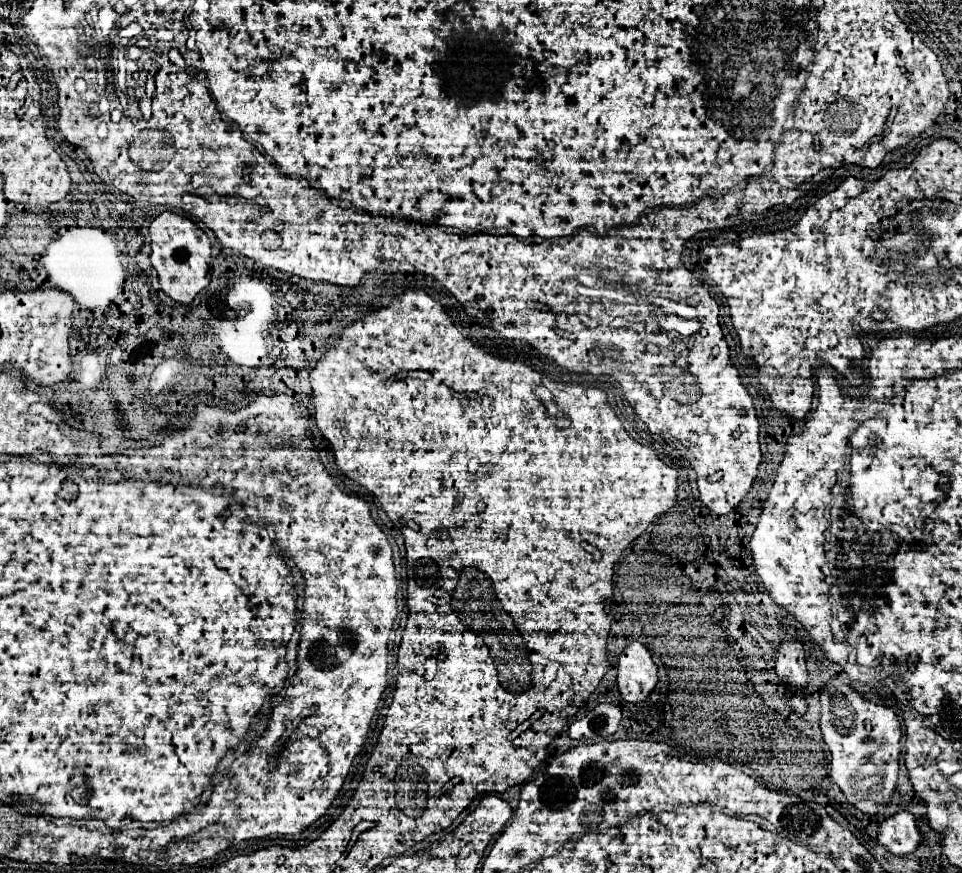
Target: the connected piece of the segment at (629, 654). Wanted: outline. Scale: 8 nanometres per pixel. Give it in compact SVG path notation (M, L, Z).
M629 642L619 658L617 686L621 698L631 704L645 702L657 684L657 666L641 642Z

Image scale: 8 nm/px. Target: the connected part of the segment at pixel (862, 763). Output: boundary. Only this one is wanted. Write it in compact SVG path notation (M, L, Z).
M831 680L821 694L821 732L831 752L831 778L849 804L869 816L885 814L897 784L901 756L901 722L895 712L863 700L841 680Z

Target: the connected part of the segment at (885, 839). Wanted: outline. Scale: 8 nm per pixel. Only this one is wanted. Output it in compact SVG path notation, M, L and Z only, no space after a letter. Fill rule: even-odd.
M907 810L895 812L879 826L879 844L891 854L909 854L921 842L921 832L915 824L915 816Z

